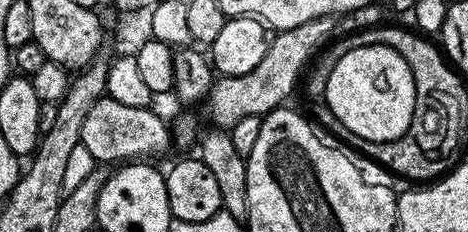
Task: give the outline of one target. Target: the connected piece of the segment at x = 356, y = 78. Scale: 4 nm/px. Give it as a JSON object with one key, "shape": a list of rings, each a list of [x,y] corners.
{"shape":[[[366,42],[364,45],[356,45],[349,52],[343,53],[343,57],[339,57],[339,61],[334,64],[329,80],[326,83],[326,93],[323,98],[323,103],[329,106],[330,113],[353,134],[353,137],[366,139],[372,143],[386,143],[392,139],[403,137],[403,133],[407,133],[407,129],[411,125],[411,117],[415,109],[415,81],[411,77],[411,69],[407,65],[407,61],[403,61],[403,57],[399,57],[399,53],[395,53],[395,49],[384,47],[383,45],[371,45]]]}

